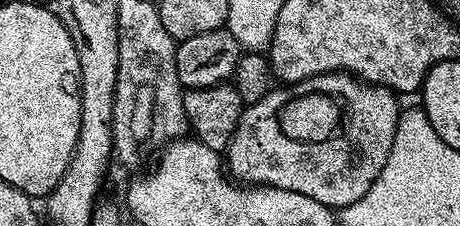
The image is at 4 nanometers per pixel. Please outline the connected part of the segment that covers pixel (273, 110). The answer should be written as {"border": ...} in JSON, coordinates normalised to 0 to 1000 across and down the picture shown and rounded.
{"border":[[[759,319],[689,327],[620,389],[591,389],[574,442],[541,456],[526,491],[513,584],[487,668],[498,783],[548,823],[626,832],[720,920],[774,903],[809,832],[817,779],[826,779],[826,743],[843,708],[843,673],[852,673],[870,500],[865,447],[867,420],[841,381],[811,381]]]}

